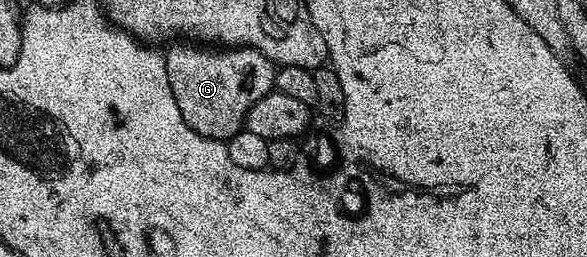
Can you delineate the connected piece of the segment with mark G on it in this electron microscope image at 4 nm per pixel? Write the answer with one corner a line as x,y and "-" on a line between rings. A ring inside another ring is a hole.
173,42
164,49
167,82
175,94
181,121
195,134
222,142
245,128
245,119
255,102
274,91
277,68
254,48
202,46
197,42

